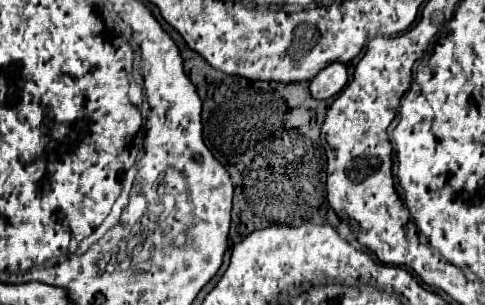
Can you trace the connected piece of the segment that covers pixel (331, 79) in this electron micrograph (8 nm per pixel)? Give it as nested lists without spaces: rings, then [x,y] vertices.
[[[333,62],[327,68],[323,68],[309,84],[309,92],[317,100],[327,100],[343,90],[347,84],[347,66]]]

